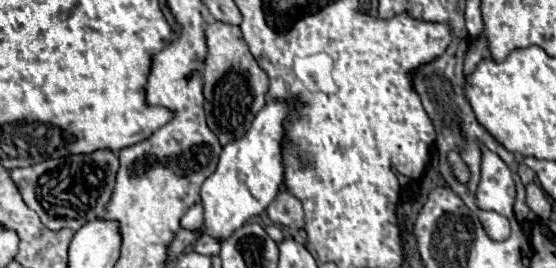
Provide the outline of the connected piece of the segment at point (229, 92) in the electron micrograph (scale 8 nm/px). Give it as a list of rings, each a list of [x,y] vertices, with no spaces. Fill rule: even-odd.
[[[213,22],[207,26],[205,36],[207,36],[207,52],[209,52],[209,56],[205,58],[205,68],[203,68],[203,94],[205,94],[207,124],[217,134],[221,144],[229,144],[229,142],[241,138],[249,130],[255,114],[265,106],[265,94],[269,90],[269,76],[257,64],[257,60],[251,56],[249,46],[245,44],[245,40],[241,36],[239,26],[225,24],[225,22]]]

